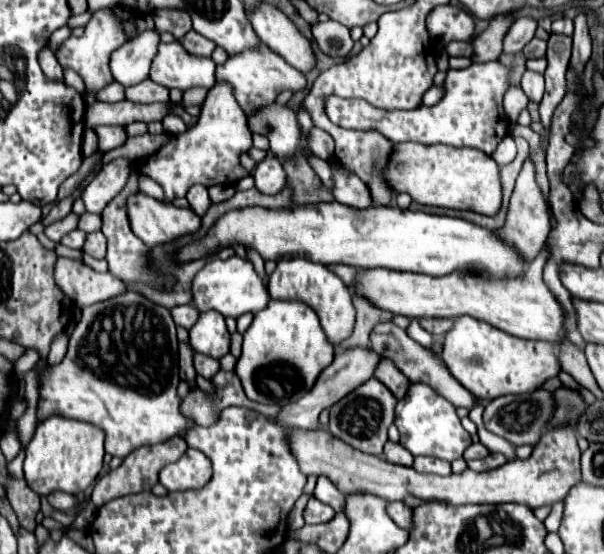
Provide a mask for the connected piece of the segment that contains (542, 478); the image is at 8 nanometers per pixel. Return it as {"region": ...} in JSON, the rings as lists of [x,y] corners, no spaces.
{"region":[[[292,431],[290,435],[292,453],[296,455],[300,469],[306,475],[326,475],[340,493],[344,491],[376,491],[388,501],[404,501],[410,507],[418,507],[424,501],[444,501],[452,505],[466,503],[520,503],[530,509],[552,507],[558,501],[564,501],[568,491],[582,483],[580,471],[580,449],[576,445],[576,431],[546,431],[540,441],[534,445],[534,451],[528,459],[514,459],[502,467],[490,469],[486,473],[476,473],[466,469],[464,473],[440,477],[424,475],[412,467],[400,467],[388,461],[382,461],[376,455],[368,455],[348,447],[344,441],[332,437],[328,431]]]}

